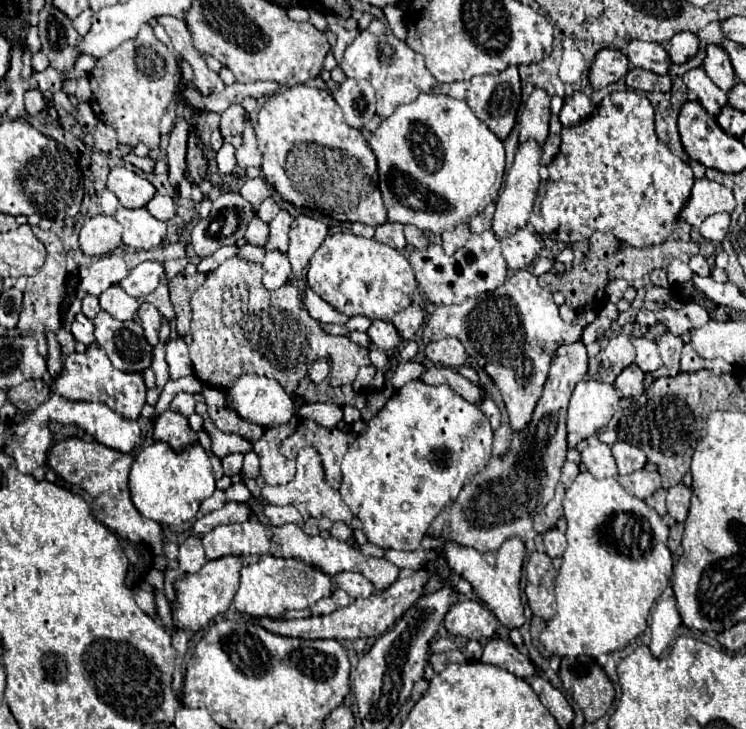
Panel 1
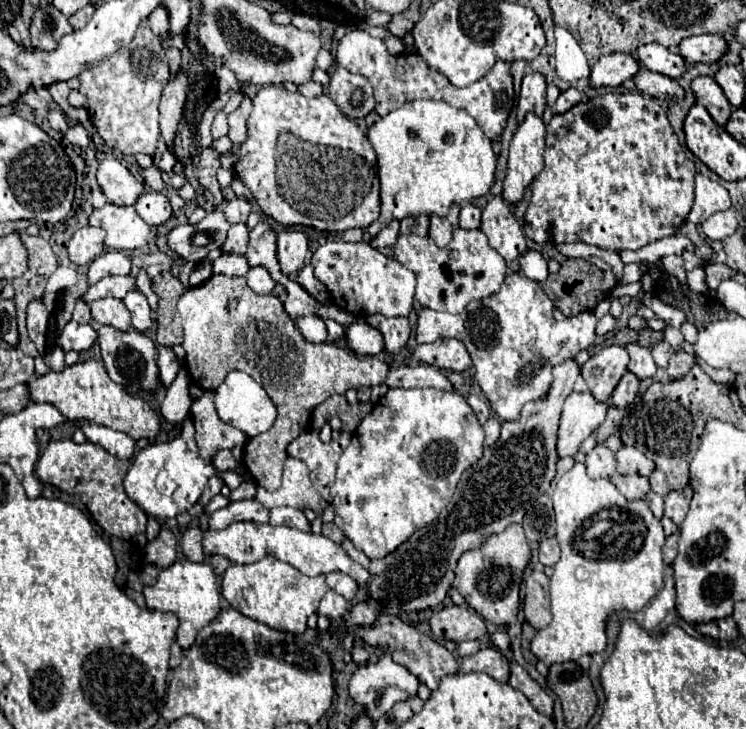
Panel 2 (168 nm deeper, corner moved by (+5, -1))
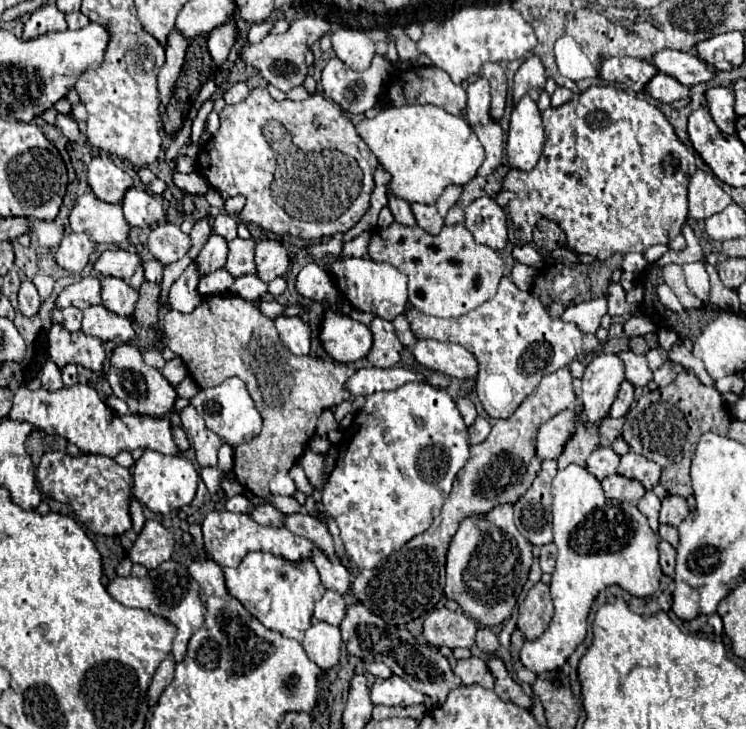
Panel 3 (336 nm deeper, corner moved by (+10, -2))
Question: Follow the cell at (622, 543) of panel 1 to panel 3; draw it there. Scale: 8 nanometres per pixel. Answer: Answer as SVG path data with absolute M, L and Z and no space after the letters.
M568 465L566 469L558 471L552 481L552 523L554 523L554 543L558 547L556 569L552 573L550 593L554 601L554 617L544 631L542 637L534 641L524 641L520 651L520 661L526 669L534 673L554 671L560 669L568 657L576 651L580 643L586 639L588 631L588 613L596 599L596 595L610 587L618 585L628 591L632 597L650 597L656 593L662 577L662 569L658 565L658 535L650 529L646 517L638 511L636 505L618 499L606 499L600 481L590 475L580 465Z

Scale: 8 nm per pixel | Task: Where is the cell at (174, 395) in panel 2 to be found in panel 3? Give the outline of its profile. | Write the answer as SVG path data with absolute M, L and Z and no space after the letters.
M176 357L176 359L172 359L172 361L166 363L166 367L162 369L162 375L164 375L164 379L166 379L172 387L178 387L178 385L186 379L188 369L186 369L186 365L182 365L182 359Z

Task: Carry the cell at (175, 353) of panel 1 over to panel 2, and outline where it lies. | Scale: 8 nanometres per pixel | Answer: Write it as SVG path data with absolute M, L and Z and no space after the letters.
M159 348L157 364L159 364L159 370L161 370L161 384L167 388L173 382L173 378L177 376L181 364L175 358L175 354L173 354L171 348Z

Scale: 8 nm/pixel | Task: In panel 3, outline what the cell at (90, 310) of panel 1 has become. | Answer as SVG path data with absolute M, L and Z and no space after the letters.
M66 307L66 309L62 309L62 315L64 315L64 327L68 331L78 331L80 329L80 323L82 323L82 311L80 309Z

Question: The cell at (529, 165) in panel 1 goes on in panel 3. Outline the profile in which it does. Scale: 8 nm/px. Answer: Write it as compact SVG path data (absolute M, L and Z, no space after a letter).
M522 97L512 111L506 141L510 167L518 171L532 171L538 165L542 147L544 147L544 125L540 111L530 97Z

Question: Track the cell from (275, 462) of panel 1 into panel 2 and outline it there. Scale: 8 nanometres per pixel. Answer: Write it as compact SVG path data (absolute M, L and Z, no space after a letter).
M211 276L207 282L203 282L197 288L189 288L177 302L177 310L181 314L181 324L185 330L183 336L183 348L185 348L185 362L187 370L193 378L193 384L201 386L207 392L213 392L219 388L219 384L225 380L225 376L233 370L247 372L255 382L259 382L265 392L269 394L271 402L277 408L277 420L275 424L255 436L249 438L245 444L245 456L243 456L243 466L251 474L257 486L267 488L269 492L277 490L281 486L281 472L283 472L283 462L289 456L287 446L295 438L299 438L303 432L311 428L311 412L315 406L325 402L333 394L345 394L349 388L359 390L361 386L377 386L385 380L389 366L379 360L377 356L361 356L361 360L347 348L339 348L331 342L323 344L311 344L307 342L301 332L295 328L295 322L289 318L289 314L283 310L283 304L277 296L259 296L251 292L247 286L245 278L237 276Z

